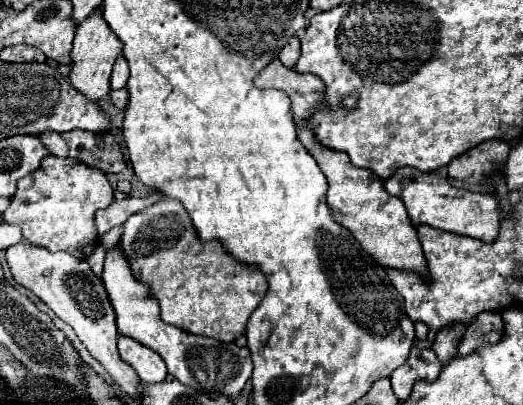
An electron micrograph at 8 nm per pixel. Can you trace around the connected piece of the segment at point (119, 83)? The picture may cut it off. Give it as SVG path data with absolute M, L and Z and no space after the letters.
M120 55L114 63L114 71L112 71L112 89L124 89L126 87L126 81L128 81L128 63L126 59Z

